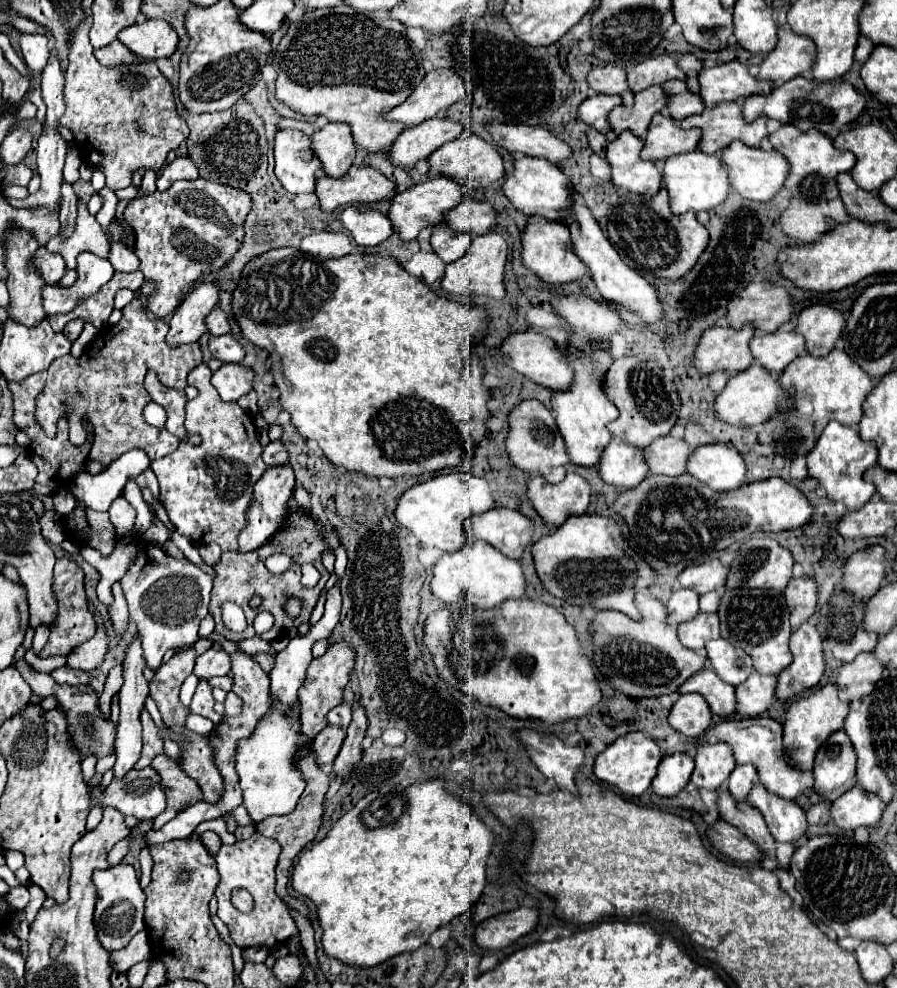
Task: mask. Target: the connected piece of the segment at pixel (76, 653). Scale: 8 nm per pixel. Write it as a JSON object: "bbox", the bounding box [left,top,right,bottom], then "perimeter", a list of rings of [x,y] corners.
{"bbox":[67,599,107,671],"perimeter":[[[87,599],[87,607],[91,611],[91,615],[95,617],[97,623],[97,633],[93,635],[93,639],[89,639],[87,643],[81,643],[79,647],[75,647],[69,655],[67,655],[67,665],[73,669],[83,669],[83,671],[93,671],[97,667],[103,665],[105,655],[107,655],[107,629],[105,629],[105,621],[101,617],[101,613],[97,611],[97,607]]]}

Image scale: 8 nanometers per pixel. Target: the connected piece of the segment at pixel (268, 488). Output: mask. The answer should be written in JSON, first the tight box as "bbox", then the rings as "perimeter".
{"bbox":[239,465,295,553],"perimeter":[[[275,465],[261,475],[259,483],[255,483],[255,503],[251,503],[251,511],[247,513],[249,525],[239,535],[241,553],[261,547],[263,543],[267,543],[267,539],[271,539],[271,535],[275,535],[275,529],[279,529],[283,523],[283,515],[287,515],[287,503],[293,493],[293,487],[295,487],[295,475],[291,465]]]}

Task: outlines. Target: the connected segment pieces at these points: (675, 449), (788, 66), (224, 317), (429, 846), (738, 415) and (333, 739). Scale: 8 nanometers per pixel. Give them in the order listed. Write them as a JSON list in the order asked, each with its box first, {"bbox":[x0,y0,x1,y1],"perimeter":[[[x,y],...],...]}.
[{"bbox":[645,435,693,477],"perimeter":[[[671,435],[655,439],[645,449],[645,459],[655,475],[679,477],[687,473],[687,459],[693,453],[693,447],[685,439],[673,439]]]},{"bbox":[757,27,815,81],"perimeter":[[[779,27],[779,43],[775,51],[771,51],[763,61],[757,77],[771,81],[787,81],[797,75],[809,75],[813,63],[815,63],[815,43],[805,35],[795,35],[789,27]]]},{"bbox":[207,307,231,335],"perimeter":[[[215,307],[209,317],[207,317],[207,327],[209,327],[209,333],[211,335],[225,335],[231,331],[229,327],[229,315],[221,309],[221,307]]]},{"bbox":[291,779,495,967],"perimeter":[[[429,779],[405,789],[405,813],[387,827],[369,829],[361,815],[379,791],[369,793],[345,813],[327,837],[305,849],[293,869],[291,885],[317,905],[323,925],[323,949],[327,955],[357,967],[379,965],[399,953],[425,945],[429,935],[476,904],[487,885],[487,857],[495,845],[495,833],[483,819],[471,813],[471,805],[443,787],[443,779]]]},{"bbox":[715,363,789,427],"perimeter":[[[753,363],[749,369],[733,375],[727,381],[727,387],[719,393],[715,401],[715,411],[717,417],[729,425],[737,427],[755,427],[763,425],[773,417],[773,411],[779,411],[789,403],[789,391],[781,385],[779,377],[765,367]]]},{"bbox":[313,725,345,765],"perimeter":[[[327,725],[315,739],[313,739],[313,747],[317,753],[317,763],[319,765],[327,765],[333,763],[341,745],[345,739],[345,729],[339,725]]]}]

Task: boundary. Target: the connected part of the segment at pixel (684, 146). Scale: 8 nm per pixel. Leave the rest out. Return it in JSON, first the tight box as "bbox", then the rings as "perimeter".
{"bbox":[643,113,701,161],"perimeter":[[[657,113],[645,137],[643,159],[659,161],[671,155],[695,151],[699,147],[699,141],[701,129],[683,129],[671,115]]]}

